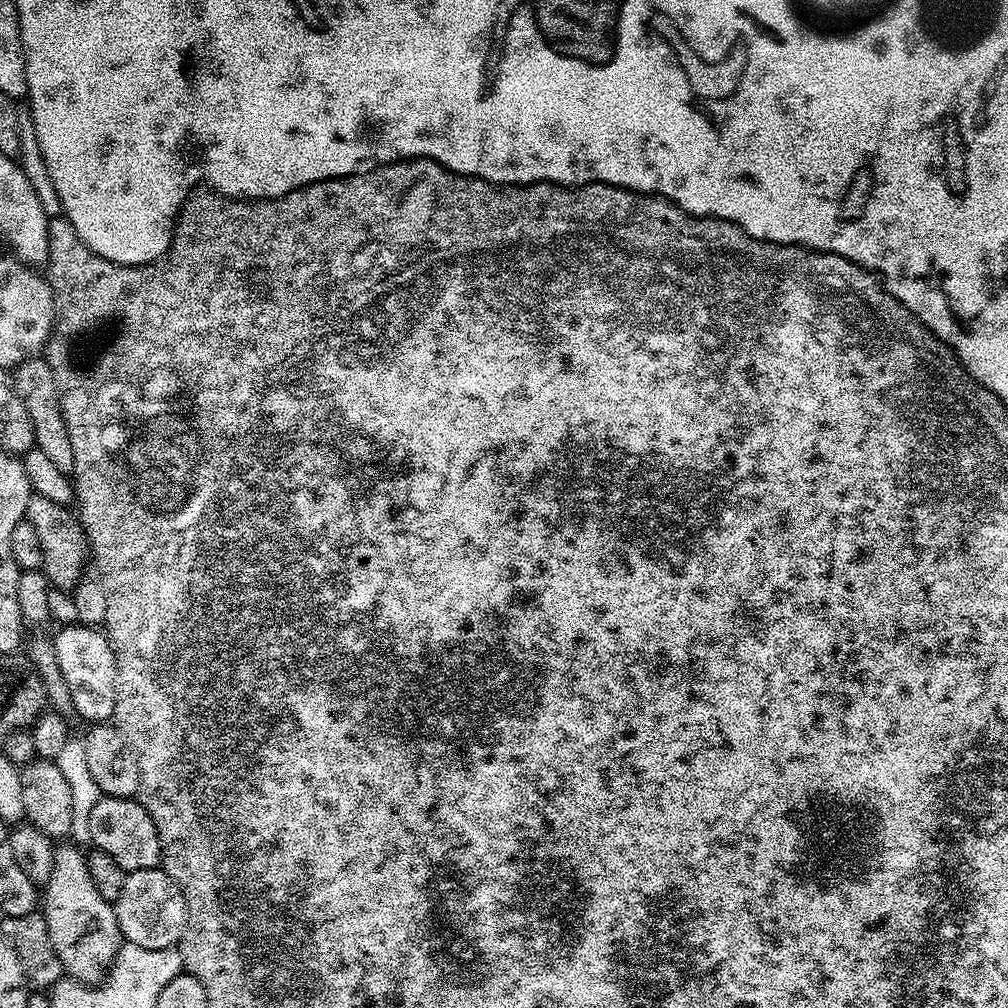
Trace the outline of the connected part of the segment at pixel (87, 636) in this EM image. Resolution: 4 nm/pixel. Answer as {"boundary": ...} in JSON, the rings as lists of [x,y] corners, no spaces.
{"boundary":[[[79,622],[63,625],[59,631],[54,636],[58,666],[62,678],[66,678],[76,716],[92,724],[111,721],[116,705],[116,659],[107,635],[99,627]]]}

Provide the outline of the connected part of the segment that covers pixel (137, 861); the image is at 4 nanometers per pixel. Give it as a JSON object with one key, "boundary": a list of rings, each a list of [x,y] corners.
{"boundary":[[[101,795],[90,813],[90,830],[86,836],[93,840],[91,843],[95,847],[110,854],[127,873],[154,868],[161,863],[158,830],[139,799]]]}

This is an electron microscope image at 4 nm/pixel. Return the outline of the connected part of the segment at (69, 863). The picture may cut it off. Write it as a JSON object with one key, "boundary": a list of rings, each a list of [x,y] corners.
{"boundary":[[[68,842],[61,843],[54,854],[54,870],[50,878],[42,885],[42,915],[46,918],[46,930],[50,934],[50,946],[54,946],[54,954],[58,954],[58,962],[62,962],[65,973],[81,984],[93,986],[100,983],[108,975],[114,958],[122,943],[120,927],[113,901],[102,898],[90,878],[90,866],[87,855],[76,848],[71,848]]]}

